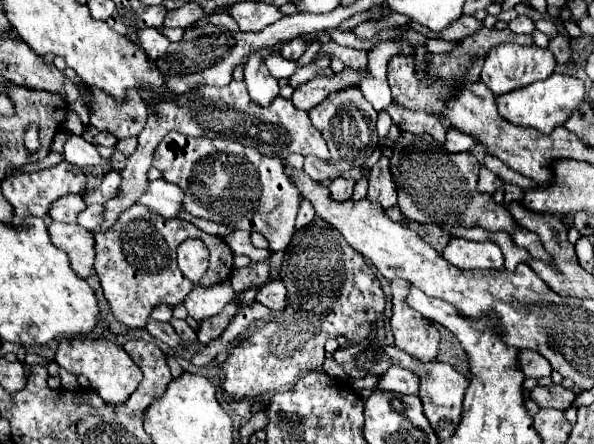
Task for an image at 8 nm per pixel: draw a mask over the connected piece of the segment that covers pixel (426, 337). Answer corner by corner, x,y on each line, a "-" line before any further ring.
402,278
392,280
392,302
394,302
394,314
390,318
394,344
402,348
404,352
412,354
414,358
420,358
424,362
436,358
436,350
440,344
440,332
436,324
424,316
420,316
416,310
412,310
406,302
410,292
410,282

